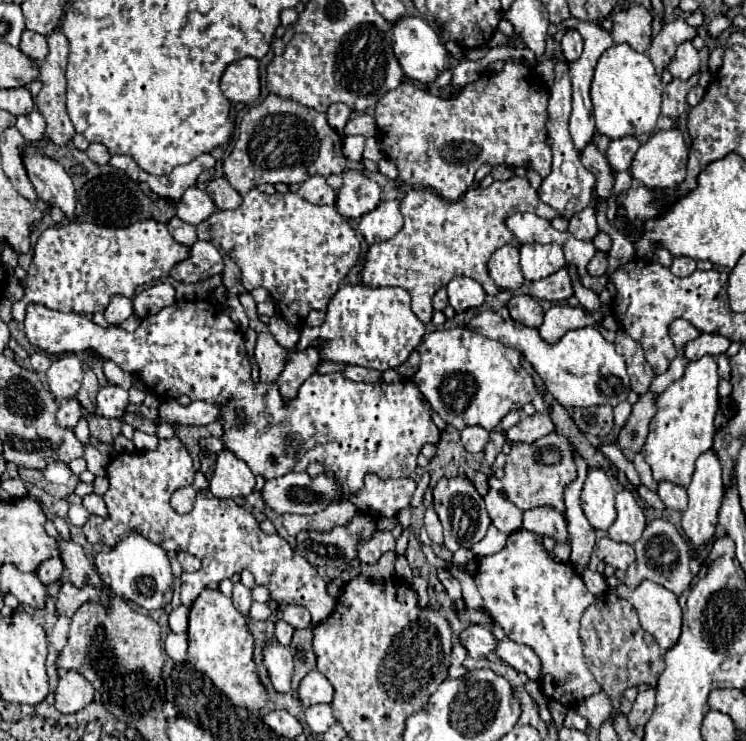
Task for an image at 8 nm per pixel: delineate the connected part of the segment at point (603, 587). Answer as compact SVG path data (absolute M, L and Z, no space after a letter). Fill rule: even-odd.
M584 570L582 572L582 580L586 584L586 588L592 592L592 594L602 594L608 590L608 584L606 584L606 578L602 574L596 574L596 572L590 572L590 570Z

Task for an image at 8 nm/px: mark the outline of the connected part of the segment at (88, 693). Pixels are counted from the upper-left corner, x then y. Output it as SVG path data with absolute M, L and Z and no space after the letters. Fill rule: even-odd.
M72 670L60 676L58 688L56 688L56 708L62 714L74 714L88 706L94 700L94 688L80 676L80 672Z

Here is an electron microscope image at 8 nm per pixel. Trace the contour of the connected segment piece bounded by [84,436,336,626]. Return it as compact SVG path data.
M180 438L158 440L156 450L148 452L124 452L120 454L122 464L110 464L106 474L110 480L110 490L102 496L108 506L108 518L90 516L84 524L84 534L88 542L102 542L114 546L130 532L140 532L154 544L162 546L166 552L188 552L200 558L202 568L198 574L184 576L182 582L182 604L192 606L196 596L204 588L218 588L220 580L232 578L242 570L250 570L258 586L266 586L272 600L284 604L302 604L312 614L312 624L322 624L336 608L336 598L328 594L326 578L306 562L282 536L264 534L250 512L240 508L234 500L214 498L208 490L196 496L194 510L188 514L178 514L170 506L170 496L182 486L194 482L192 458Z

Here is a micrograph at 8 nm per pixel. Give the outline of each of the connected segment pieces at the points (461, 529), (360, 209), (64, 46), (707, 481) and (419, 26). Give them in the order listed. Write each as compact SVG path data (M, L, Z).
M442 478L438 480L434 488L434 508L440 516L440 522L444 526L444 546L450 552L456 552L458 548L470 548L472 544L480 542L486 536L486 530L490 526L490 516L484 508L482 496L476 492L472 482L468 478Z
M346 170L344 184L336 194L336 210L344 218L362 218L380 202L380 186L360 170Z
M60 30L52 32L48 36L50 54L44 60L38 62L42 90L36 96L36 106L38 106L38 112L46 118L46 136L54 144L66 144L76 134L74 132L74 126L72 126L72 122L68 118L68 112L66 112L66 78L64 78L64 72L66 72L66 62L68 62L68 46L70 44L68 44L68 38L64 36L64 32L60 32Z
M710 450L704 452L696 462L696 472L692 476L692 482L688 486L688 508L682 512L682 530L686 532L690 540L690 558L696 558L696 554L704 548L704 544L714 538L716 524L718 524L718 510L724 496L724 482L722 482L722 466L718 462L718 456Z
M404 16L404 18L394 22L394 26L392 26L392 48L394 48L394 54L396 54L404 74L410 80L418 80L418 82L436 80L436 76L444 70L446 60L448 60L448 52L442 46L440 36L434 32L434 28L428 22L424 22L422 18L416 18L416 16Z

